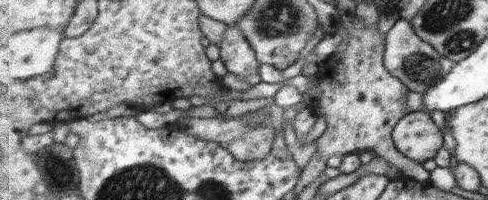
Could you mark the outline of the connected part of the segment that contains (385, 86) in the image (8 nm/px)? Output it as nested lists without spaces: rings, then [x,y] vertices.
[[[357,16],[353,21],[353,28],[346,27],[343,22],[338,27],[335,25],[332,32],[341,34],[343,40],[315,75],[321,92],[314,99],[313,106],[316,116],[325,118],[327,123],[323,135],[317,139],[316,156],[325,161],[334,155],[371,149],[393,167],[399,167],[398,171],[405,177],[429,183],[432,173],[421,163],[400,153],[393,141],[396,125],[408,114],[406,97],[410,89],[385,65],[387,33],[380,33],[377,22],[366,25]]]

